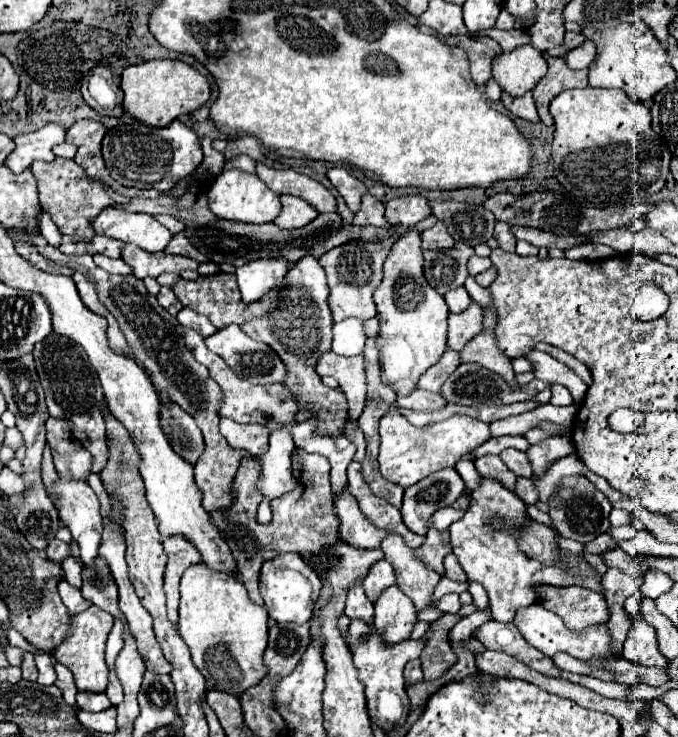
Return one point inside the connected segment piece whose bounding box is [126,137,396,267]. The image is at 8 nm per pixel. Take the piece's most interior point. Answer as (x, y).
(221, 241)

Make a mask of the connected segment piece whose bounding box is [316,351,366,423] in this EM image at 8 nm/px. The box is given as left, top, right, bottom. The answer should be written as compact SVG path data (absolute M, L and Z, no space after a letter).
M328 351L316 365L318 375L330 375L340 383L340 389L348 397L348 419L352 423L358 421L366 401L366 375L364 375L364 359L362 355L340 357Z

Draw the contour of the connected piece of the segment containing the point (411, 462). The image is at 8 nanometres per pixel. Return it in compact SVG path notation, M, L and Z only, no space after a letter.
M390 409L380 419L380 439L382 443L378 461L382 477L406 489L438 469L454 467L464 453L476 449L490 439L490 429L486 423L468 415L454 415L430 427L414 427L408 423L406 417L402 417L398 409Z

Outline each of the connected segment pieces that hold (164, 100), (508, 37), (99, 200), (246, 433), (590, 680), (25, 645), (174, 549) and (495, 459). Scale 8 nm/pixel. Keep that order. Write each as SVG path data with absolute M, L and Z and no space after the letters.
M160 59L160 61L146 61L140 65L130 65L122 71L120 79L122 79L120 89L124 91L124 101L122 101L124 111L130 113L134 119L148 123L152 127L166 127L178 115L192 113L210 99L208 79L202 73L198 73L194 67L182 61Z
M488 29L488 31L480 31L476 35L486 35L486 37L492 37L500 43L502 51L504 53L510 53L512 49L520 47L520 45L528 45L530 43L530 35L526 31L516 31L516 29L510 29L510 31L498 31L498 29Z
M58 157L52 163L34 161L30 169L38 181L42 211L46 211L52 217L52 221L58 225L60 233L68 235L76 241L90 241L94 237L90 219L96 217L104 207L114 205L114 201L106 195L104 187L96 181L90 181L72 159Z
M221 417L220 433L226 437L226 441L236 447L244 449L250 455L262 455L268 449L268 437L271 429L260 424L239 424L232 419Z
M560 671L560 677L572 681L572 683L578 683L578 685L584 685L588 689L594 689L598 695L604 695L604 697L612 697L612 699L626 699L628 695L628 687L626 685L620 685L620 683L606 683L606 681L600 681L600 679L594 679L594 677L588 677L588 675L576 675L576 673L566 673L566 671Z
M10 627L10 629L7 630L7 637L11 646L21 648L24 651L30 651L30 653L34 653L34 655L40 653L40 651L34 649L34 646L30 645L14 627Z
M168 537L164 539L164 553L168 555L168 565L164 571L164 593L166 593L166 607L168 607L168 619L172 625L178 623L178 585L182 579L182 573L194 565L200 563L200 553L192 547L192 543L184 541L184 537Z
M484 455L476 459L476 469L482 477L492 477L500 483L504 483L504 487L508 487L510 491L514 491L514 483L516 483L516 475L502 463L502 459L498 455Z

